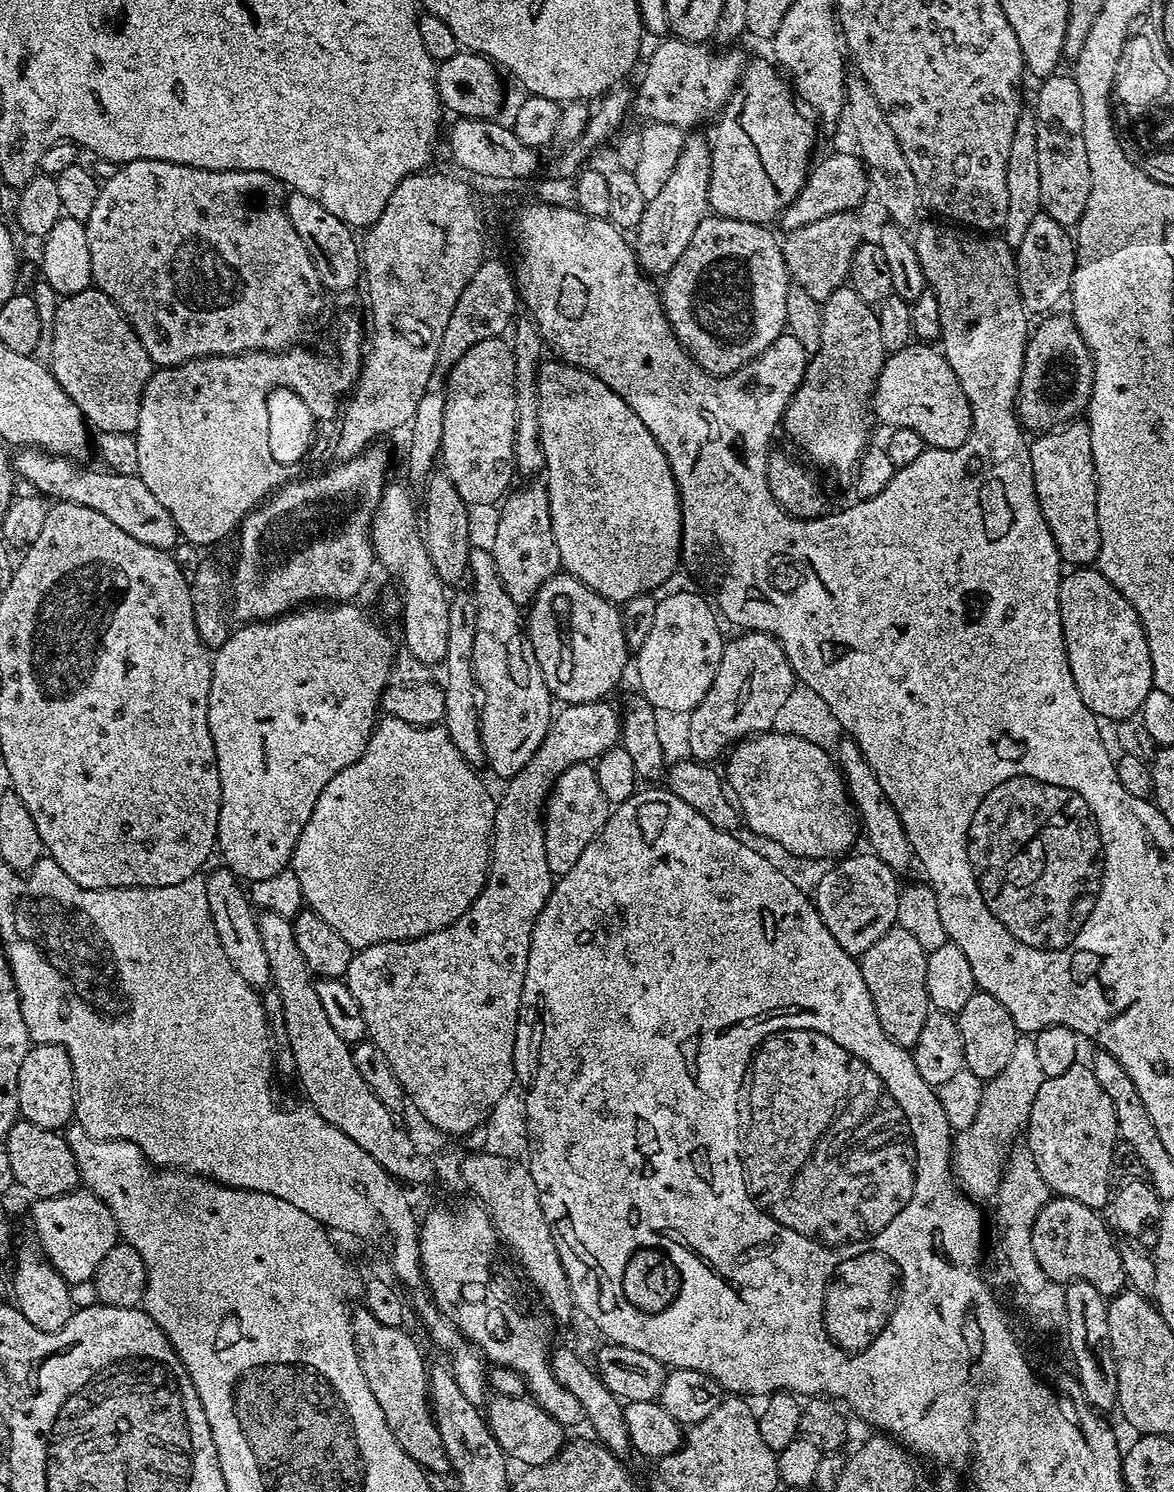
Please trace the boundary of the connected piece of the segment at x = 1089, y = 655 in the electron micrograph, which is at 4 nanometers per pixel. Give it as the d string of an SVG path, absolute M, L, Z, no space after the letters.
M1080 566L1069 572L1060 581L1060 617L1078 694L1101 721L1135 717L1154 687L1150 646L1142 622L1127 598L1095 567Z

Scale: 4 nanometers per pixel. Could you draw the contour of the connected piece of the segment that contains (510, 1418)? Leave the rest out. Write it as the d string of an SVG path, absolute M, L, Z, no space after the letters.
M496 1396L492 1401L487 1401L486 1419L488 1429L494 1434L500 1449L504 1451L505 1457L514 1459L520 1466L531 1466L534 1464L545 1464L553 1460L560 1449L566 1443L565 1425L559 1424L546 1410L542 1410L536 1405L535 1400L523 1398L519 1400L516 1396Z

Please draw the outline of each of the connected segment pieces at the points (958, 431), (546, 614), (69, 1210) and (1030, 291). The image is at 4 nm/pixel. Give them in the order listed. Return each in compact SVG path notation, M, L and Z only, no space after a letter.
M928 342L910 343L902 350L891 353L885 359L884 369L877 374L876 387L872 389L870 412L871 415L872 412L876 415L878 423L885 424L885 429L914 430L928 448L954 450L958 446L962 446L972 433L970 402L966 398L966 394L962 394L962 386L958 382L954 370L950 370L950 362L946 362L943 351Z
M559 572L544 580L528 610L526 631L538 659L548 691L564 703L595 703L614 686L630 664L619 607L604 596L590 591L580 580Z
M91 1190L45 1196L33 1199L31 1203L32 1228L40 1239L39 1251L52 1271L59 1274L69 1286L91 1281L98 1262L102 1262L102 1258L118 1242L116 1219L113 1218L112 1211Z
M1043 211L1038 213L1034 222L1026 229L1019 248L1015 249L1016 285L1020 287L1020 299L1024 301L1029 313L1048 314L1060 299L1069 295L1072 275L1076 269L1076 246L1074 236L1065 225L1054 222Z

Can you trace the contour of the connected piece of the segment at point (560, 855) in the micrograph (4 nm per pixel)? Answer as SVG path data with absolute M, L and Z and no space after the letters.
M591 763L572 764L556 779L556 785L548 793L548 802L544 810L546 866L550 866L553 877L564 876L574 867L574 862L578 862L578 858L582 858L582 850L586 850L586 846L590 846L592 839L602 831L609 815L608 799L606 794L602 794L602 786L598 786L598 778Z

